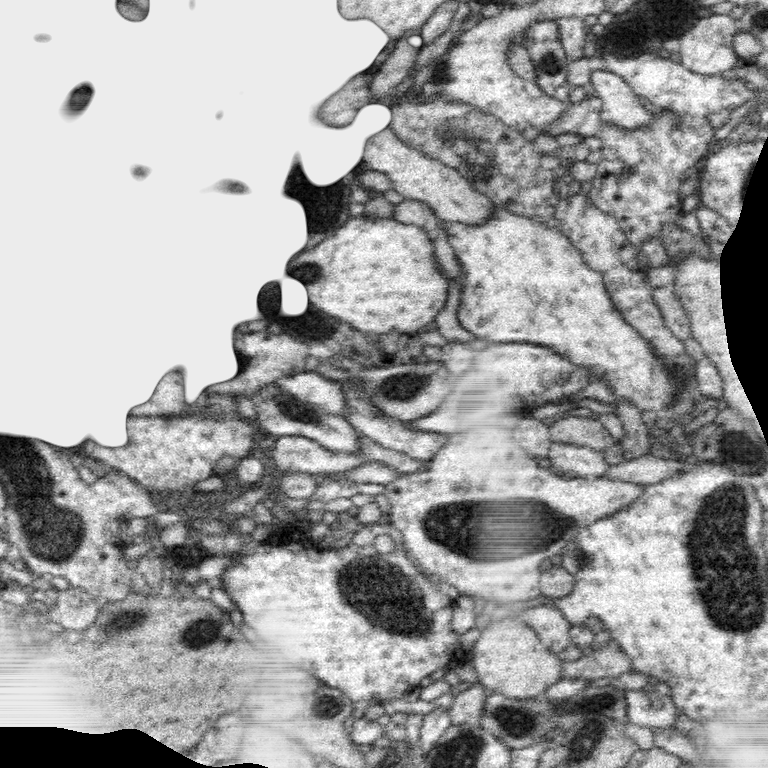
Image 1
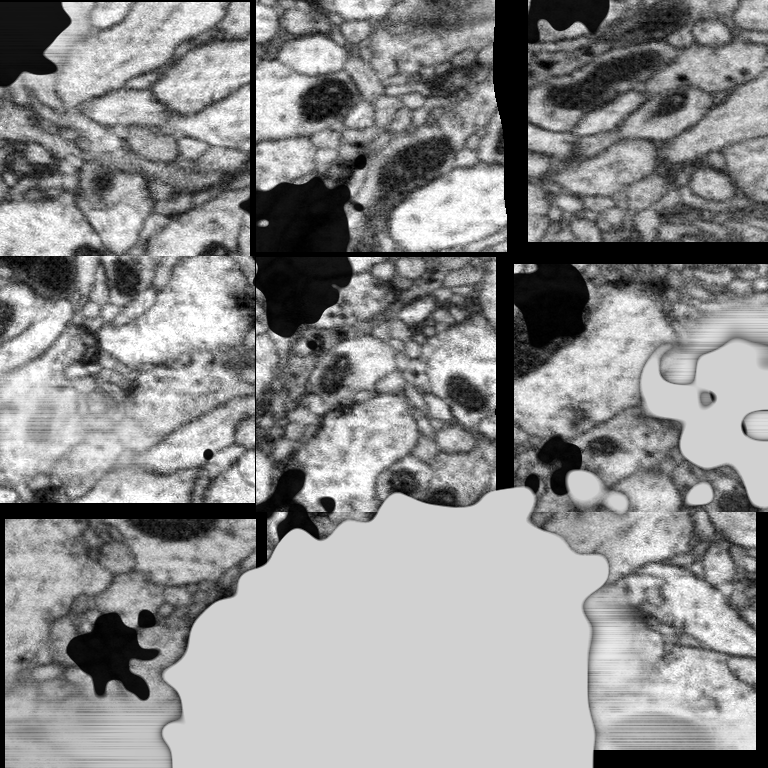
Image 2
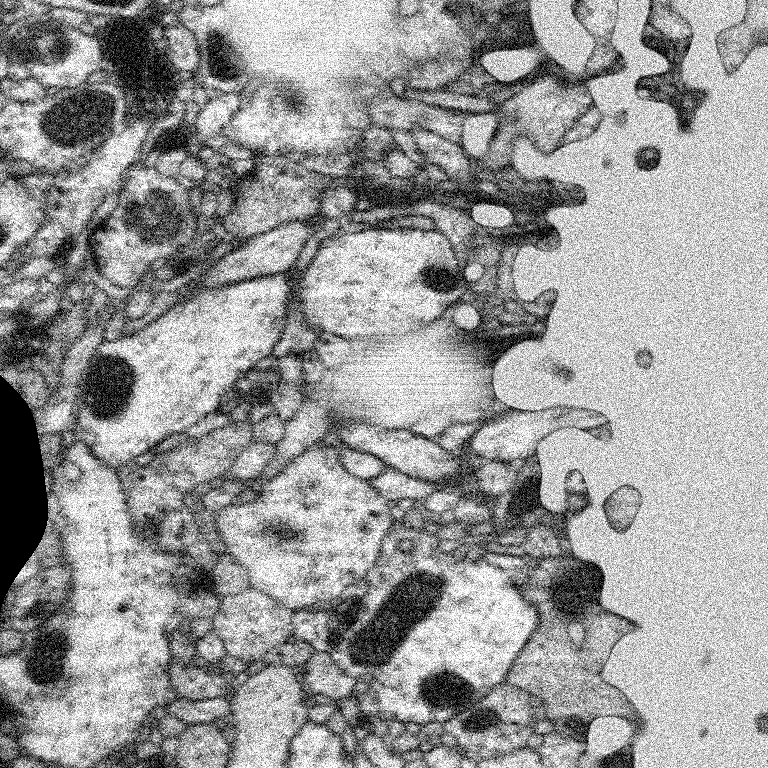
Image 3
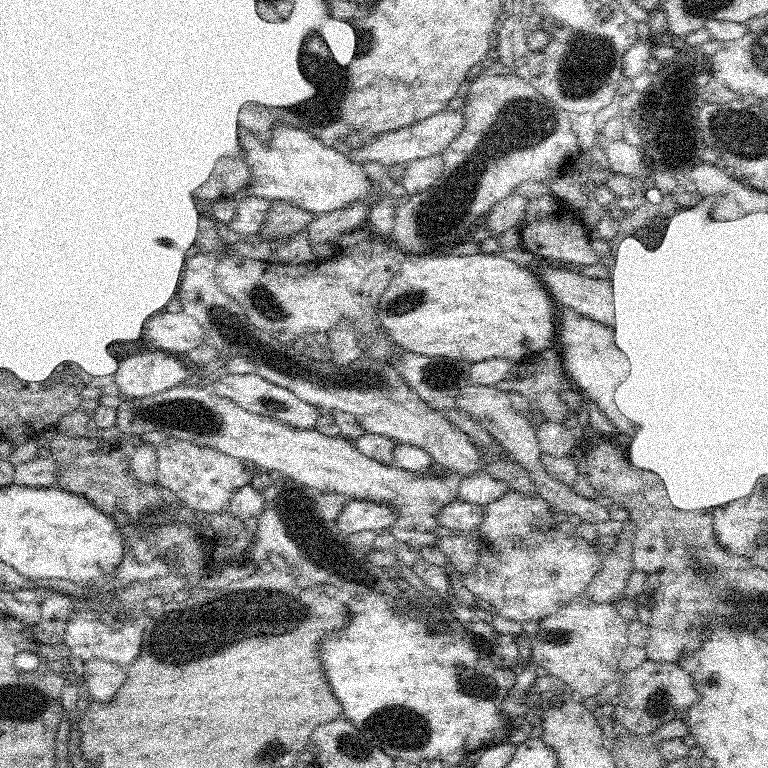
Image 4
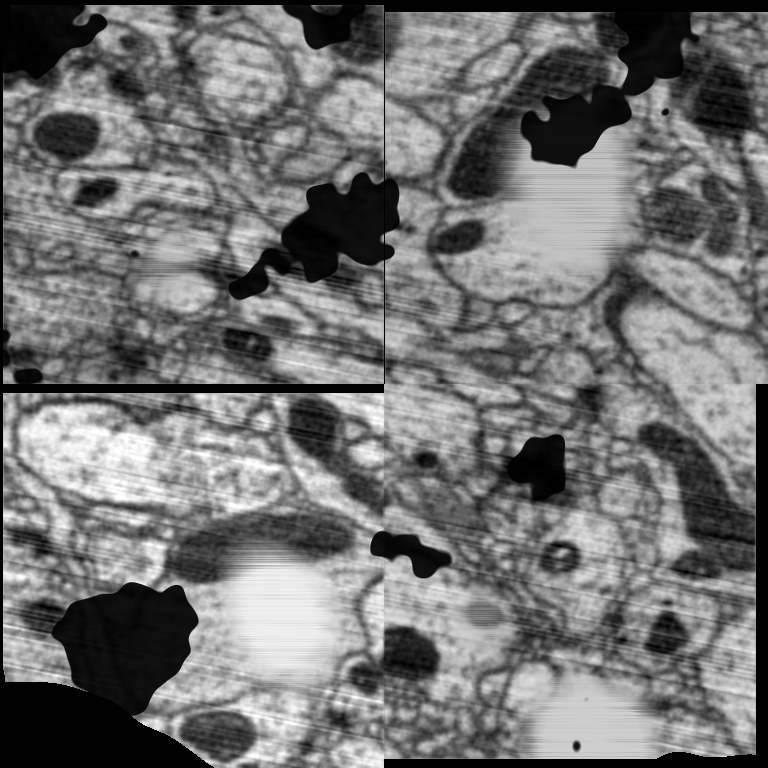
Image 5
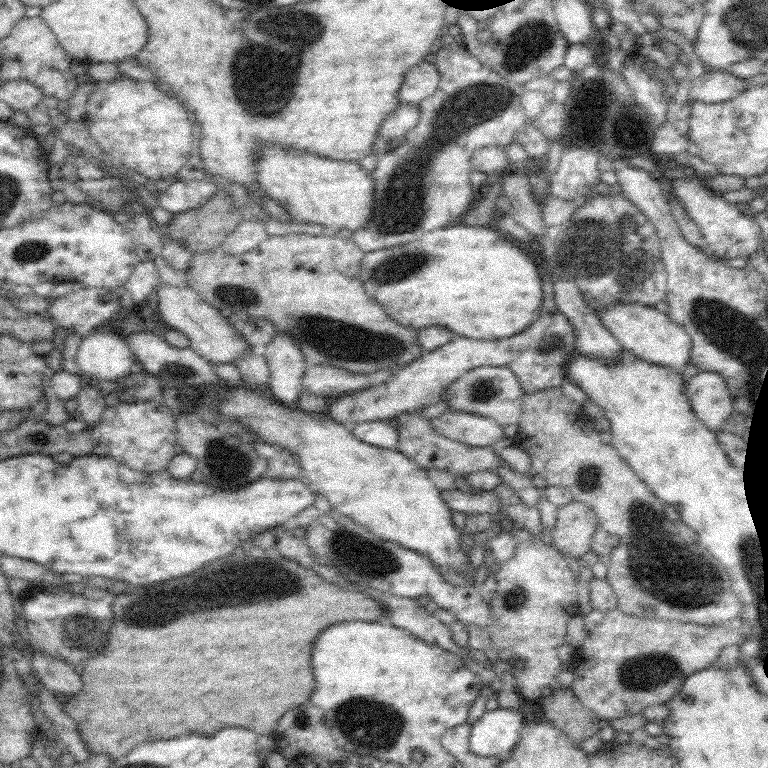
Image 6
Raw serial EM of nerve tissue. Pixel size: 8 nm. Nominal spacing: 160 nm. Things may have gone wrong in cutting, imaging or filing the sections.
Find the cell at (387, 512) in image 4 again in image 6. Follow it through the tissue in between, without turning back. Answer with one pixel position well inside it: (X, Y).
(96, 518)

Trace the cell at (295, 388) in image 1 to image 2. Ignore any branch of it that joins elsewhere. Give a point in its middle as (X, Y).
(609, 116)

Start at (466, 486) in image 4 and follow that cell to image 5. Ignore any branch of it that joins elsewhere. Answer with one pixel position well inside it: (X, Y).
(523, 418)

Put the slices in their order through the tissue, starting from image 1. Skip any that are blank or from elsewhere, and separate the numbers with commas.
1, 2, 3, 4, 5, 6

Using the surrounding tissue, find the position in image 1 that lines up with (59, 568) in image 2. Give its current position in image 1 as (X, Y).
(617, 583)

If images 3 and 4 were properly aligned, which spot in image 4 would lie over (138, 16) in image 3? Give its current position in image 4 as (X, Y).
(676, 33)

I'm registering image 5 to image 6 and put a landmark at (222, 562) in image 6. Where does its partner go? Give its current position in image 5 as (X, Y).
(290, 514)

